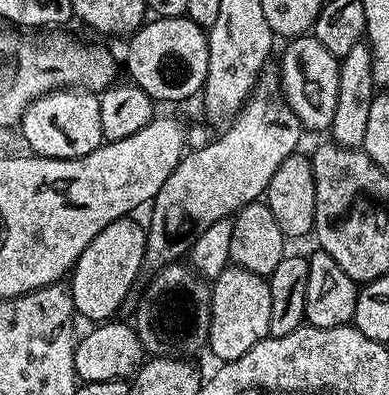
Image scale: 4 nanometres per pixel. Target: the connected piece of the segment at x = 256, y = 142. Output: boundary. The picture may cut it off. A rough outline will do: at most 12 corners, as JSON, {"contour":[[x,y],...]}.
{"contour":[[279,69],[149,209],[147,269],[265,197],[299,151]]}

